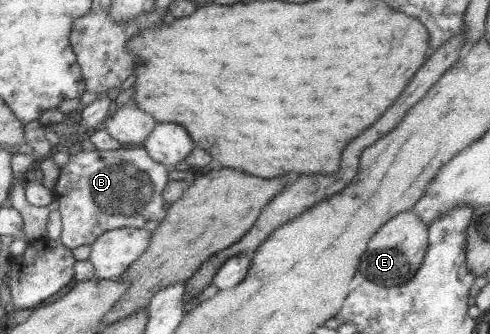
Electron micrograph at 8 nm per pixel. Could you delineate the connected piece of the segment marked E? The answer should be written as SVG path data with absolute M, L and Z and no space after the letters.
M412 210L397 213L374 233L359 257L357 271L366 279L389 287L408 281L423 262L427 250L427 225Z

